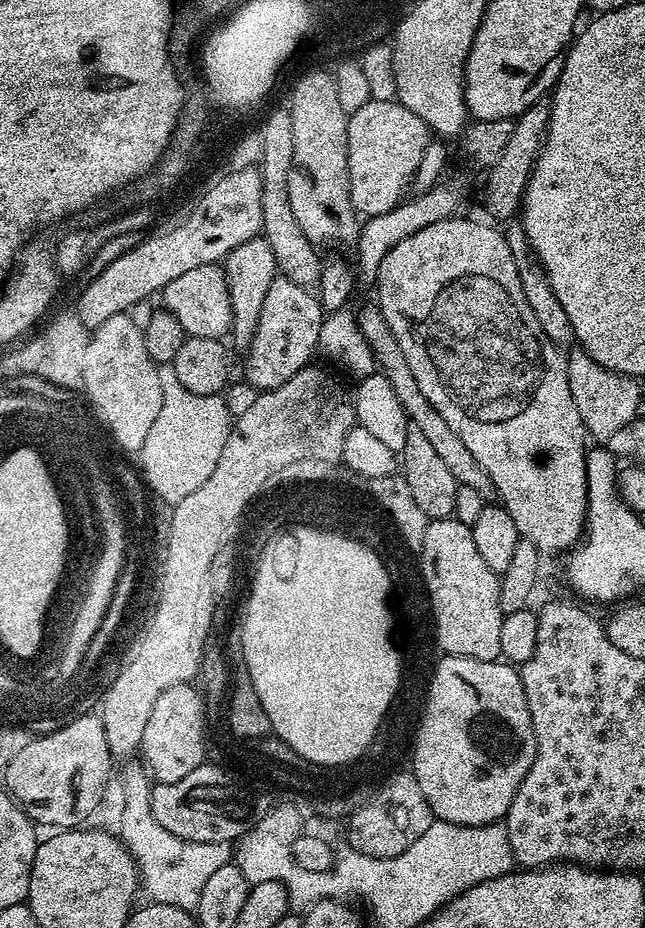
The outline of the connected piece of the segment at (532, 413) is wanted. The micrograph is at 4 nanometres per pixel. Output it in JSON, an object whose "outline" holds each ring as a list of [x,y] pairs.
{"outline":[[[457,214],[450,220],[434,222],[418,234],[410,234],[410,238],[402,238],[398,246],[394,246],[382,258],[380,268],[376,271],[374,283],[376,283],[376,296],[380,312],[386,318],[394,338],[398,338],[398,346],[402,346],[402,354],[406,354],[406,362],[410,365],[410,371],[422,394],[426,394],[426,402],[446,418],[446,426],[462,438],[462,443],[478,458],[482,470],[492,480],[492,486],[499,503],[514,518],[514,526],[518,526],[523,539],[534,542],[538,550],[545,557],[567,553],[579,545],[588,519],[588,479],[586,478],[586,458],[588,452],[584,448],[586,433],[582,414],[578,414],[578,406],[574,406],[574,394],[570,394],[570,378],[568,377],[568,361],[565,353],[546,338],[546,330],[538,326],[538,318],[534,316],[534,310],[530,308],[530,302],[526,300],[526,294],[522,288],[522,278],[518,266],[514,262],[514,254],[508,245],[507,235],[500,232],[491,223],[479,224],[476,220],[463,220],[463,215]]]}

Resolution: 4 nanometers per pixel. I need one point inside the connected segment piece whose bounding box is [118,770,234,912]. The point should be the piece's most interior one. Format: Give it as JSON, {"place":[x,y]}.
{"place":[173,871]}

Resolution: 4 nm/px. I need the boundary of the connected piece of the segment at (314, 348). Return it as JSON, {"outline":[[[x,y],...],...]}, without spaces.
{"outline":[[[277,275],[276,281],[270,286],[266,294],[266,303],[262,306],[262,314],[258,318],[258,326],[252,335],[251,344],[247,345],[248,357],[244,360],[244,376],[256,387],[256,390],[267,390],[282,386],[282,382],[290,382],[298,370],[309,367],[312,355],[316,356],[319,346],[319,330],[326,317],[315,291],[298,285],[297,282],[289,280],[287,276]]]}

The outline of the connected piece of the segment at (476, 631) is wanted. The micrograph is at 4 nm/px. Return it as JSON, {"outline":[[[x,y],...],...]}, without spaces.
{"outline":[[[455,518],[429,520],[418,560],[419,575],[426,577],[435,596],[442,650],[449,656],[500,660],[505,617],[500,601],[500,578],[478,554],[471,527]]]}

